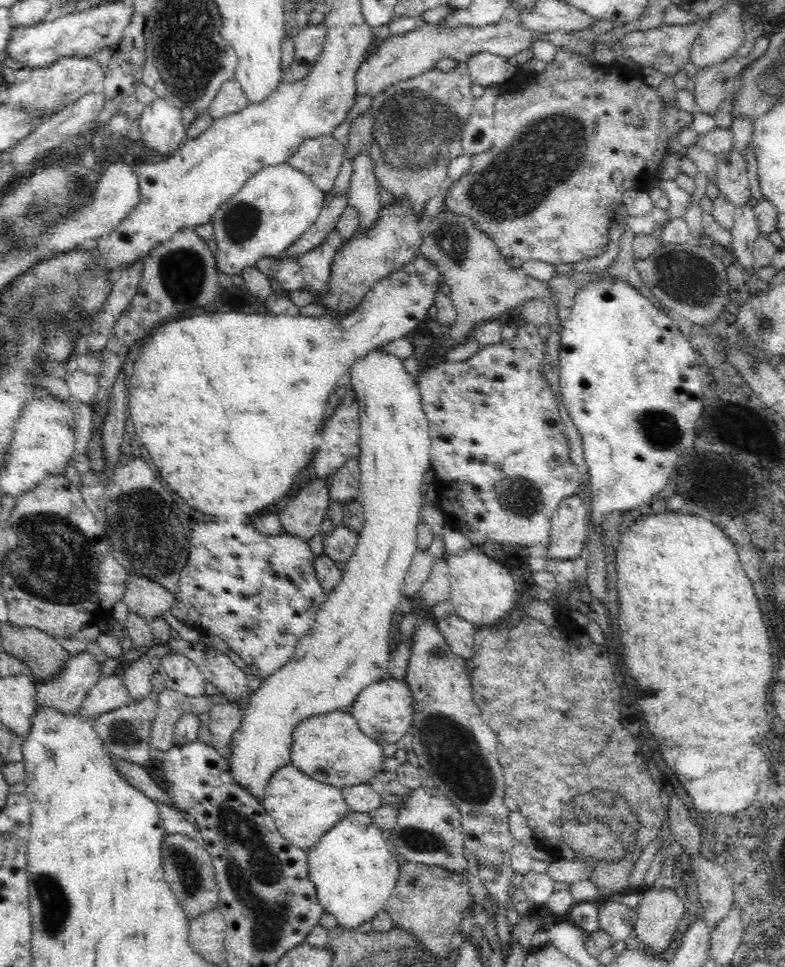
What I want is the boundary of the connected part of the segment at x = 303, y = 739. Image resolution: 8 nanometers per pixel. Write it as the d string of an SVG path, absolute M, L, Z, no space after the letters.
M348 710L306 717L293 731L290 762L318 782L341 789L369 783L383 770L381 743L365 736Z

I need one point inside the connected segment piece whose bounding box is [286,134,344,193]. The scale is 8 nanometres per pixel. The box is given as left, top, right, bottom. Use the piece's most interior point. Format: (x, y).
(320, 158)

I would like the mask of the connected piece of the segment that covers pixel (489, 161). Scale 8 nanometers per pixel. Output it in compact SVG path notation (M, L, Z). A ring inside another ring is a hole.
M557 50L554 60L546 63L542 72L531 71L520 77L509 78L501 83L501 93L495 100L495 114L493 118L495 138L493 146L485 153L473 155L471 166L457 181L449 188L444 198L445 208L460 216L469 216L473 223L486 235L494 240L498 250L502 253L508 266L521 268L526 260L540 260L548 264L570 264L598 257L608 248L608 226L616 215L616 208L622 203L622 196L626 190L646 188L648 181L652 181L657 174L657 168L664 156L668 154L669 142L676 139L679 133L691 128L694 113L687 113L676 103L670 108L665 108L661 96L656 88L646 84L643 78L634 78L620 74L620 70L612 64L610 68L602 70L600 65L595 64L589 58L579 56L568 50ZM610 94L624 94L618 100L596 100L596 98L610 98ZM614 170L620 170L624 178L620 185L616 185L612 180Z

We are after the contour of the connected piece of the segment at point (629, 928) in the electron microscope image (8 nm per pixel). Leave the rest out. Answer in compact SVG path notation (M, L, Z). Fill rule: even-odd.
M602 900L601 903L598 912L600 928L612 938L612 941L625 941L634 936L637 909L608 900Z

